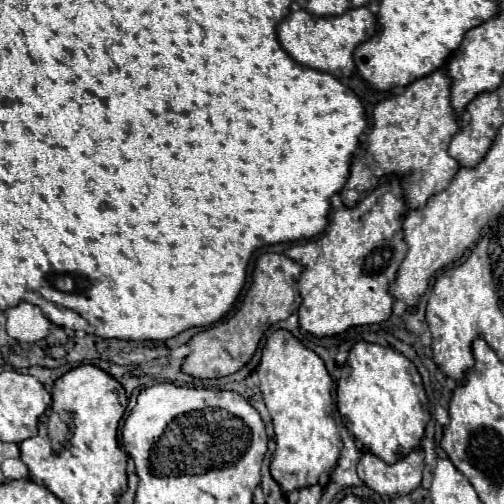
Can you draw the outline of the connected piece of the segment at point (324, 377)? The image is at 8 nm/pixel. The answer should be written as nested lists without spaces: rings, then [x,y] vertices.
[[[284,334],[278,342],[264,346],[258,372],[260,390],[276,432],[276,452],[270,462],[272,478],[284,492],[316,484],[322,474],[328,474],[336,466],[342,448],[333,418],[332,378],[322,358],[292,334]]]

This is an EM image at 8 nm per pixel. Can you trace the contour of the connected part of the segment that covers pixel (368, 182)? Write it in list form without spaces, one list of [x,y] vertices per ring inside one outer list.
[[[448,66],[434,70],[432,74],[408,84],[402,94],[386,98],[374,106],[374,128],[368,134],[366,146],[352,160],[350,178],[346,190],[356,190],[366,196],[374,190],[384,174],[402,174],[404,194],[408,198],[408,210],[422,208],[426,200],[442,192],[458,172],[458,162],[448,154],[448,144],[456,132],[460,132],[458,116],[450,104],[452,78]]]

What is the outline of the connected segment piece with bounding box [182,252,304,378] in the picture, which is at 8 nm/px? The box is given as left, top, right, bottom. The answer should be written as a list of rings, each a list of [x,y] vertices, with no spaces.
[[[274,252],[260,254],[254,266],[252,284],[240,308],[234,312],[234,316],[214,324],[210,330],[204,330],[190,340],[192,352],[186,356],[182,370],[196,378],[214,378],[214,376],[226,376],[238,372],[252,358],[262,334],[272,324],[286,320],[302,304],[302,296],[294,288],[302,272],[304,268],[284,254],[274,254]]]

